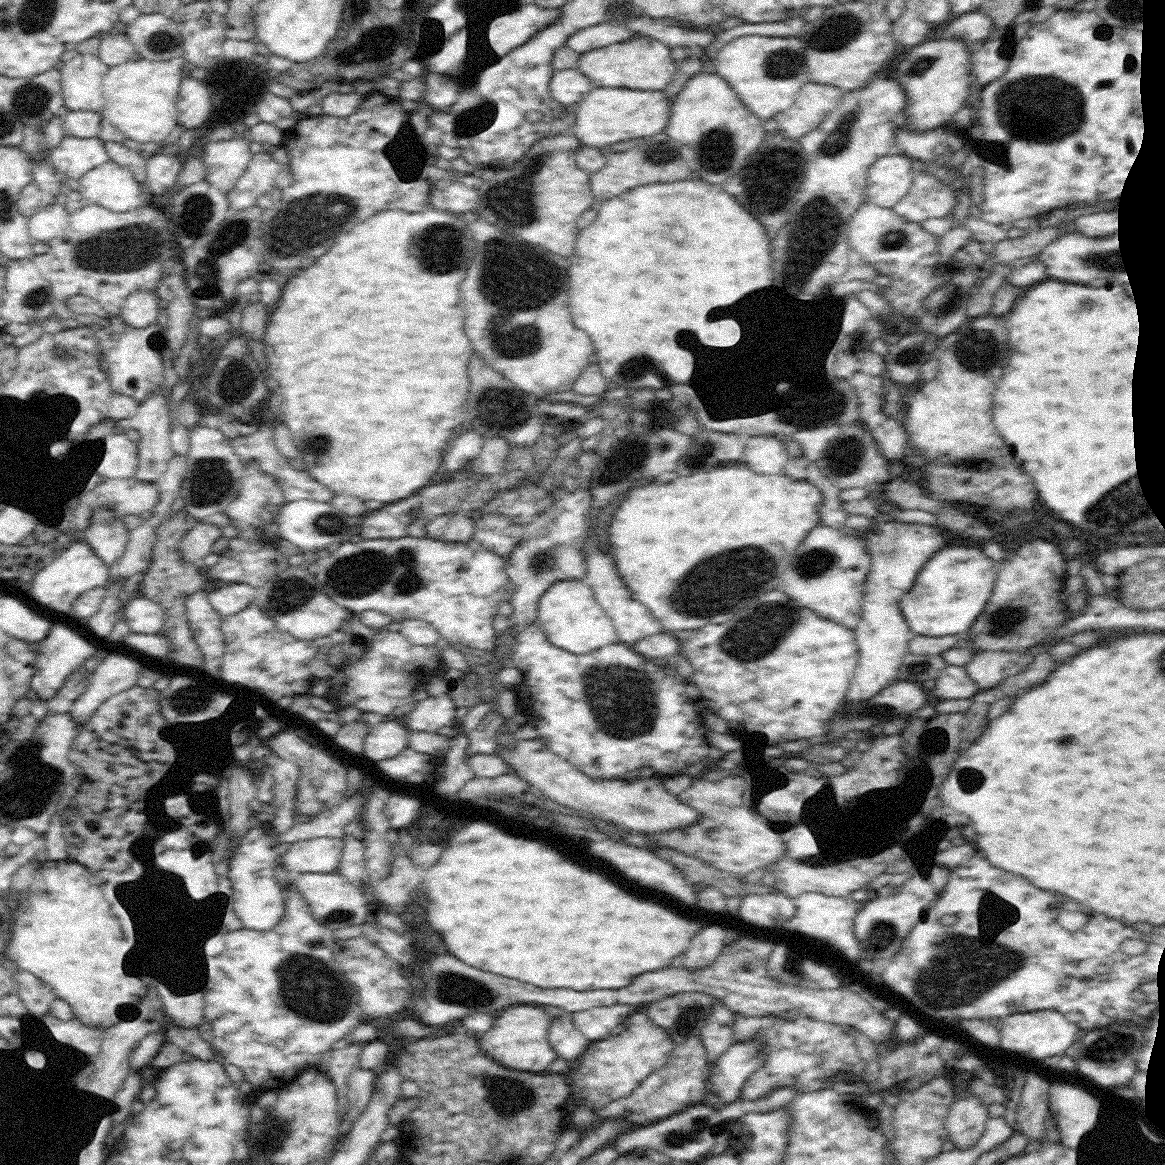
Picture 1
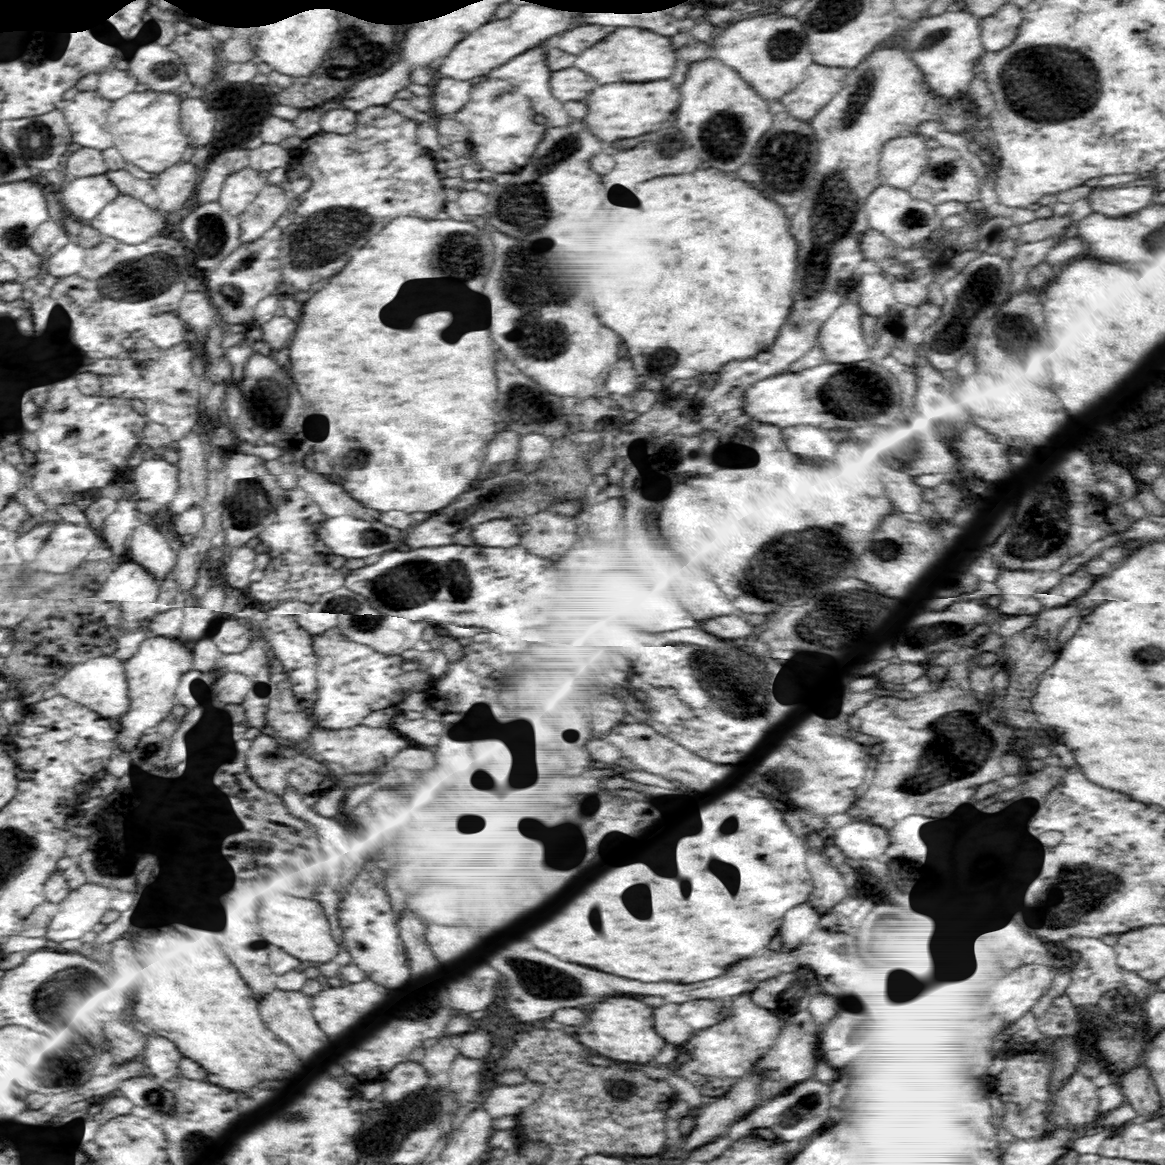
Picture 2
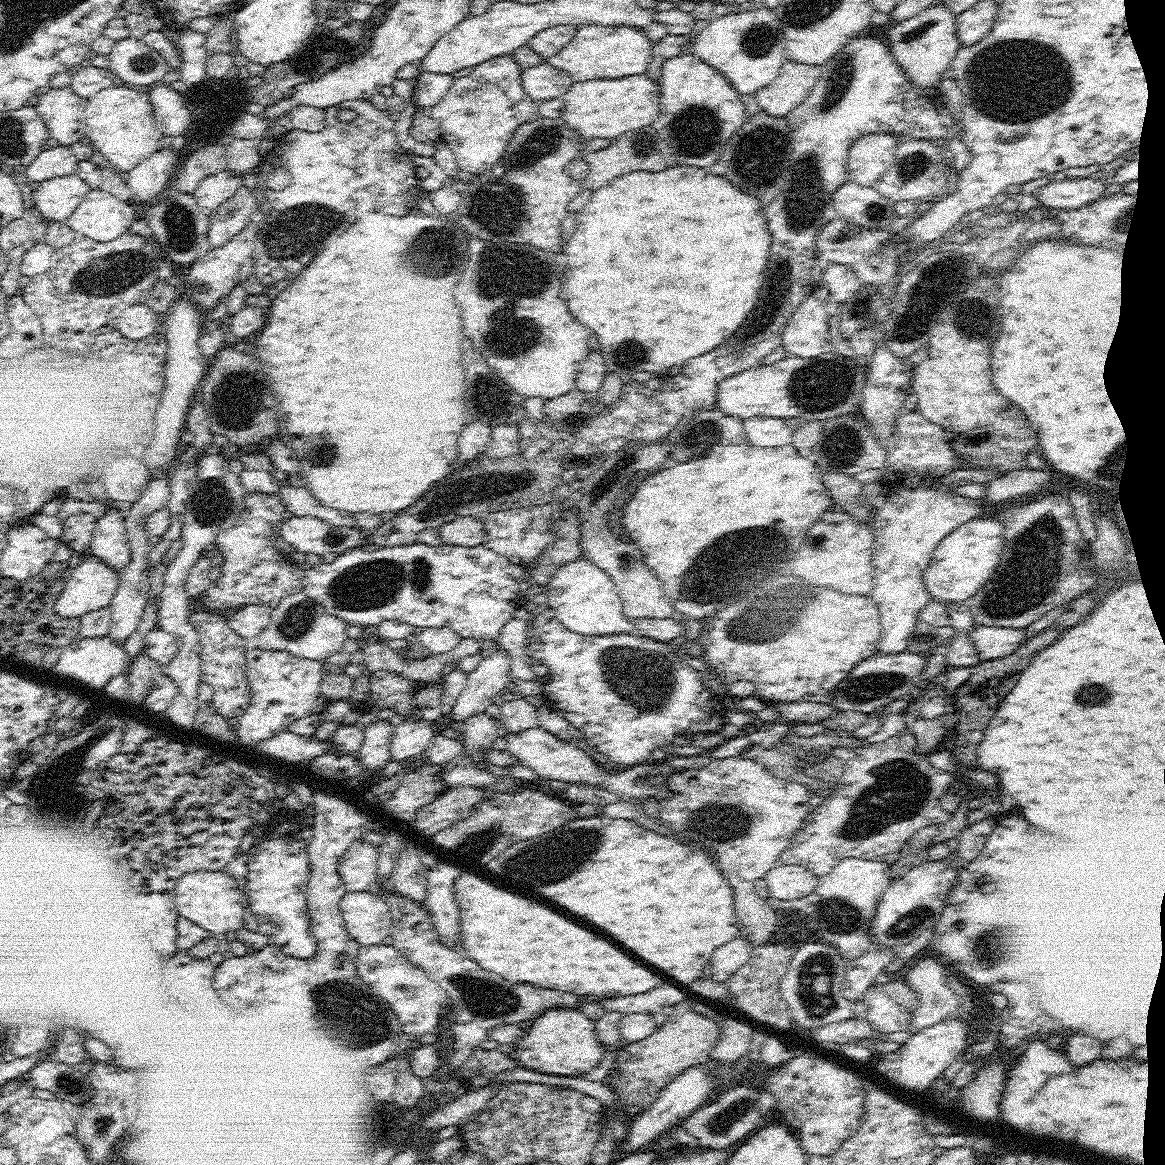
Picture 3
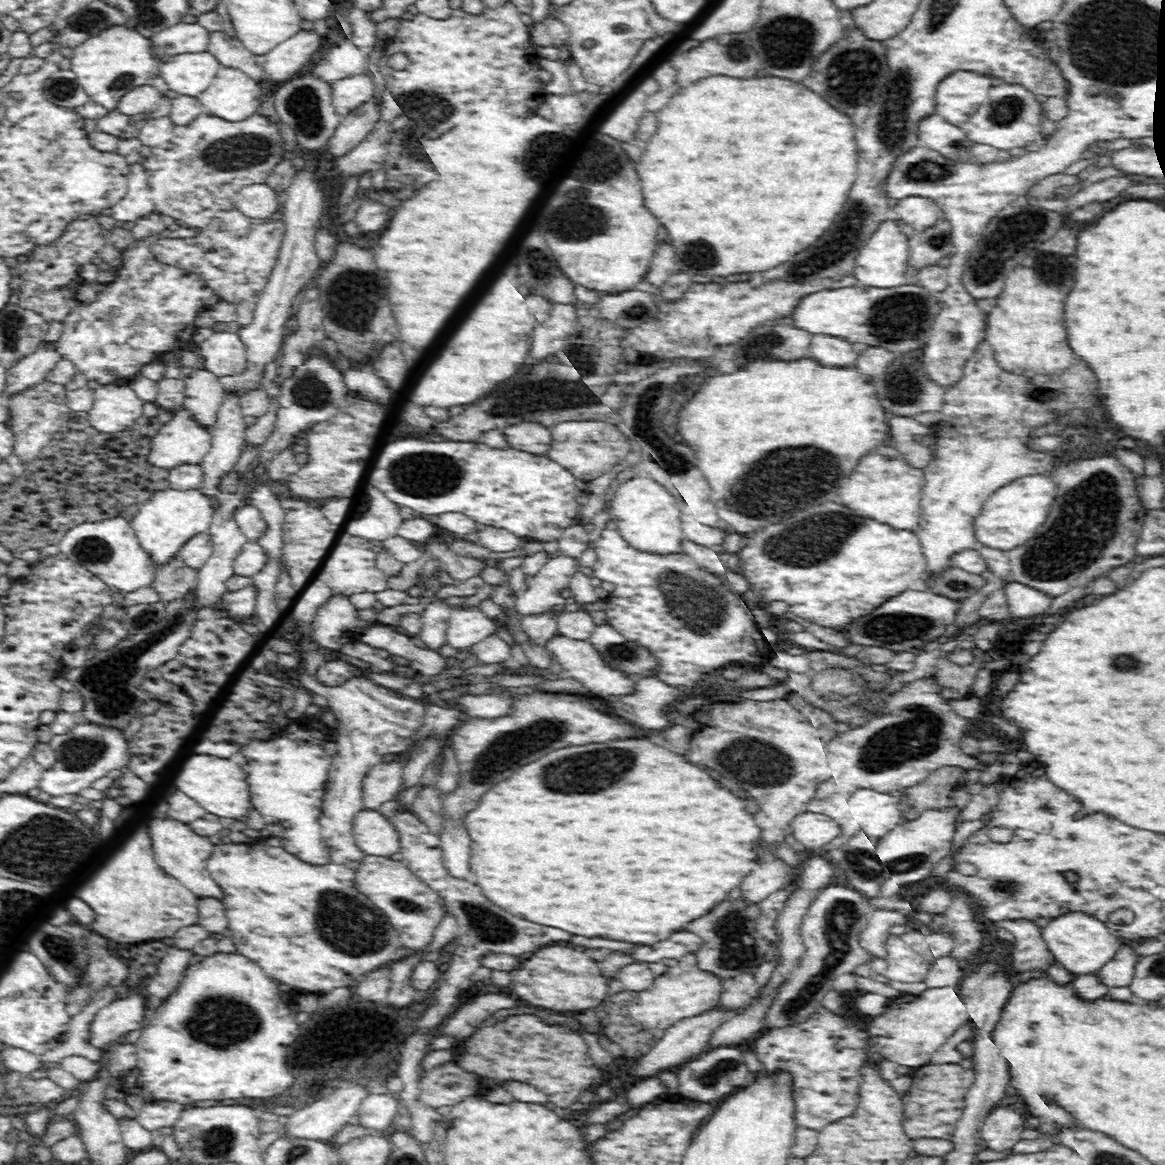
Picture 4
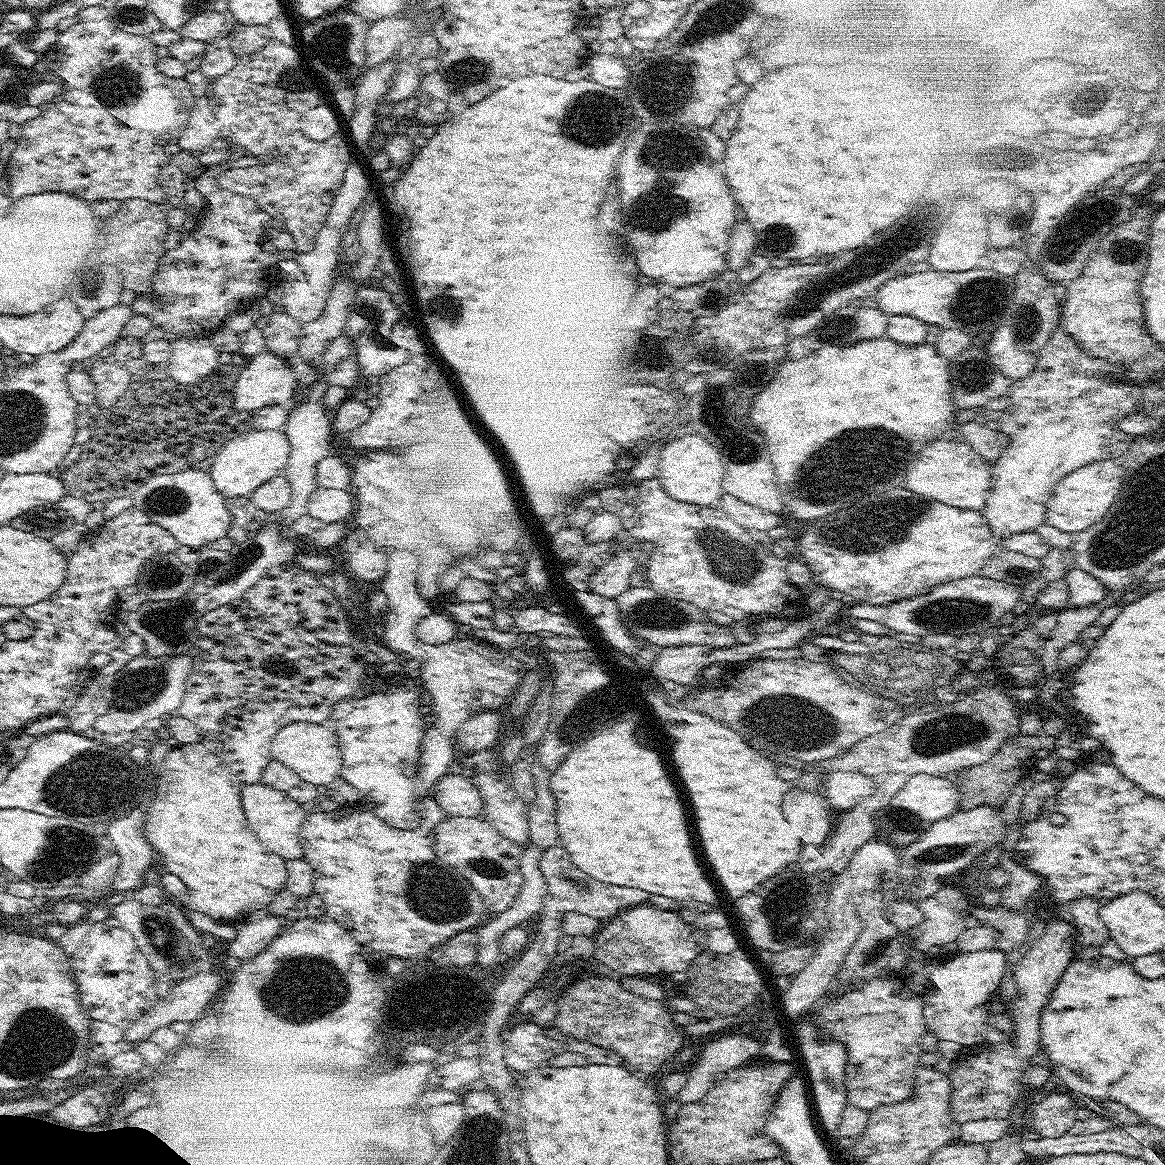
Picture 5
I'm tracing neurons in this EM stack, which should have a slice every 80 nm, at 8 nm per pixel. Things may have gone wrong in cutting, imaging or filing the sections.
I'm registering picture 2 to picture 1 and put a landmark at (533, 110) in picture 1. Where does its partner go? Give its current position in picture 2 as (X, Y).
(537, 114)

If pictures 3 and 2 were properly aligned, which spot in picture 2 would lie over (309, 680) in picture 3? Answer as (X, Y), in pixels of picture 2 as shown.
(385, 673)

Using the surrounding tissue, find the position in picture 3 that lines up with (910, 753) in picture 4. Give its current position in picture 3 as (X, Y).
(891, 814)

